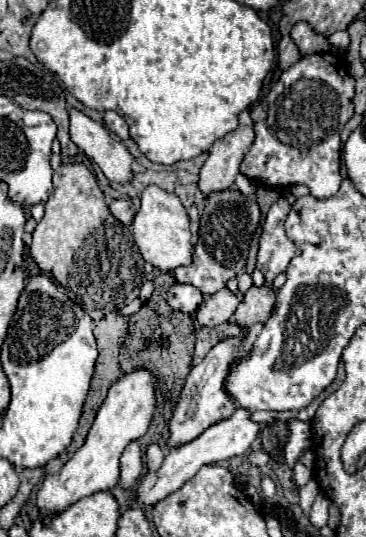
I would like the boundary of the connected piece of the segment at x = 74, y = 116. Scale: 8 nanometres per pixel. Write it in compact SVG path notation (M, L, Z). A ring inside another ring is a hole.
M70 109L68 111L70 115L70 139L78 145L80 151L84 151L96 165L100 165L102 173L110 179L110 181L116 181L116 183L128 183L132 179L132 161L134 157L128 153L128 149L110 137L110 133L106 131L106 127L94 119L90 119L88 115L84 115L82 111L78 109Z

